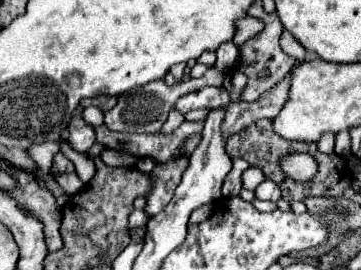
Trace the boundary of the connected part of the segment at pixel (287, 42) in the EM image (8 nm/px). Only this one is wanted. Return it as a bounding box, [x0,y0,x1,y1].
[281,32,307,62]

